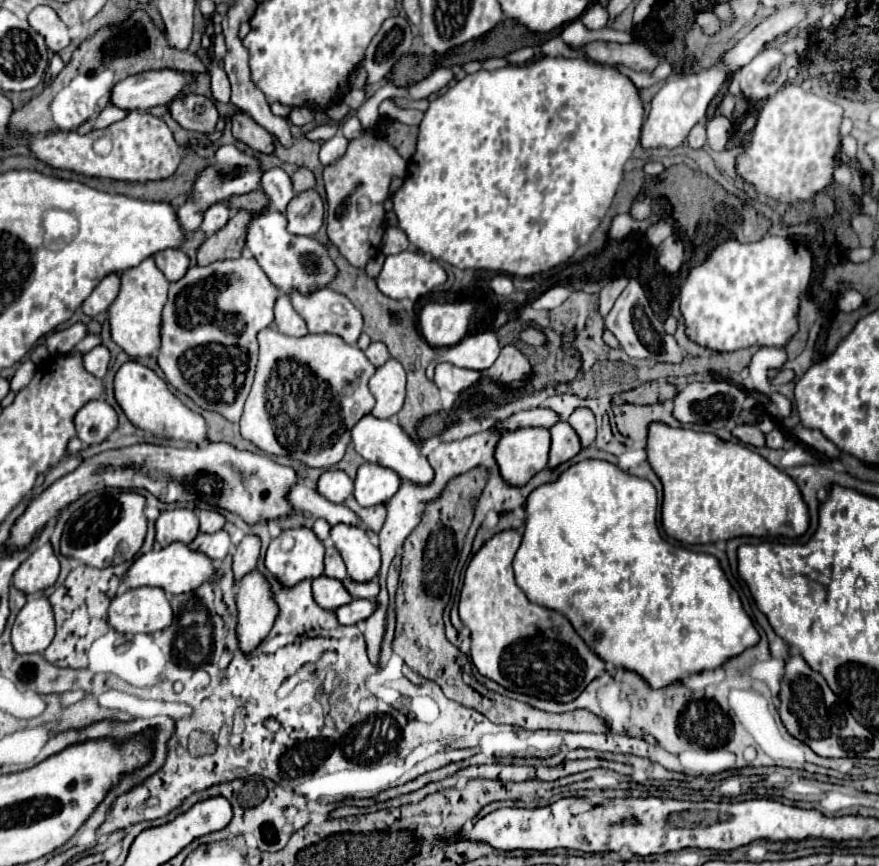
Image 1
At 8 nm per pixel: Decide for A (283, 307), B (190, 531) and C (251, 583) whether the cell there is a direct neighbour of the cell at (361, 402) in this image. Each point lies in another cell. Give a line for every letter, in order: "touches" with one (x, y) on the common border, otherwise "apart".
A: touches (289, 334)
B: apart
C: apart

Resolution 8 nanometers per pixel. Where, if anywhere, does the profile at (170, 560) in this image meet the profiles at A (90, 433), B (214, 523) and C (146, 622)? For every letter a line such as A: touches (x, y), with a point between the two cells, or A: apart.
A: apart
B: apart
C: touches (148, 586)

